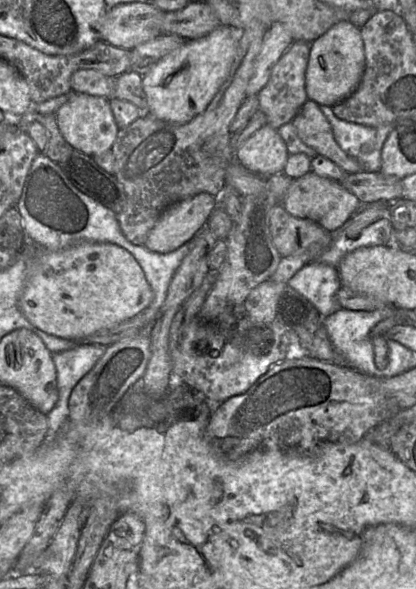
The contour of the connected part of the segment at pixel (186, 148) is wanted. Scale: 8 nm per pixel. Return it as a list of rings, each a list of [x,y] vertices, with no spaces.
[[[253,19],[242,31],[237,55],[230,75],[222,84],[206,109],[183,124],[174,124],[159,120],[151,115],[142,115],[139,119],[119,129],[111,151],[114,155],[113,175],[122,184],[126,201],[121,212],[116,214],[124,236],[135,245],[143,245],[148,233],[155,226],[165,209],[179,201],[191,198],[199,193],[208,193],[215,197],[225,184],[226,167],[234,160],[234,150],[230,146],[230,124],[246,100],[246,89],[254,71],[254,62],[261,51],[268,25]]]

